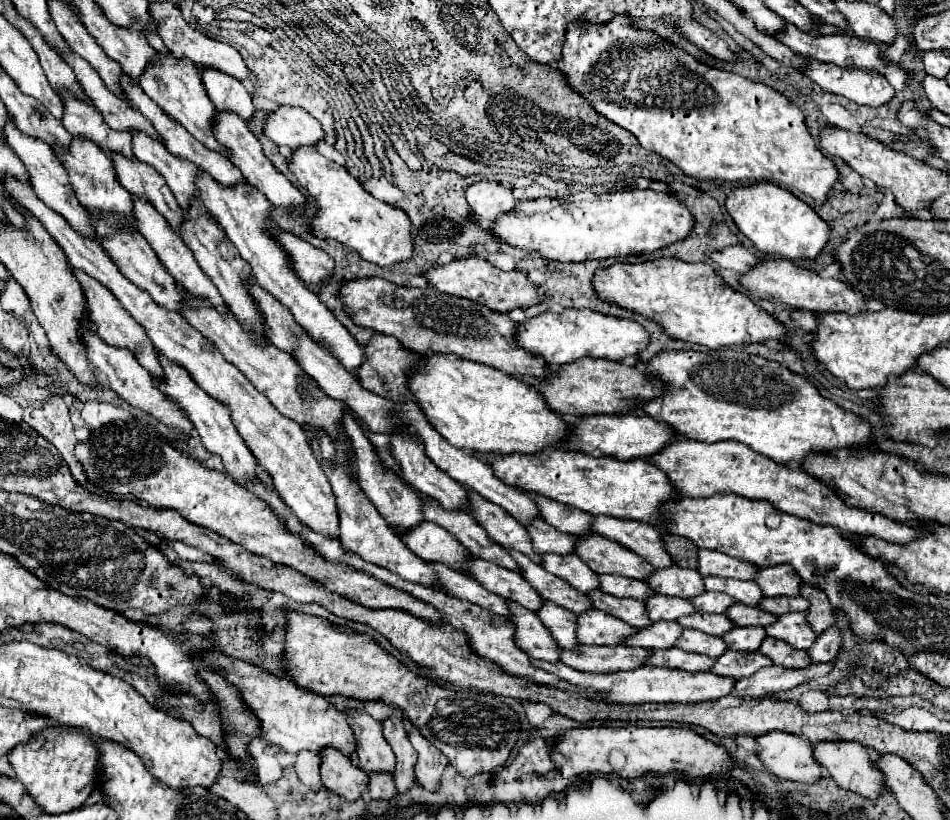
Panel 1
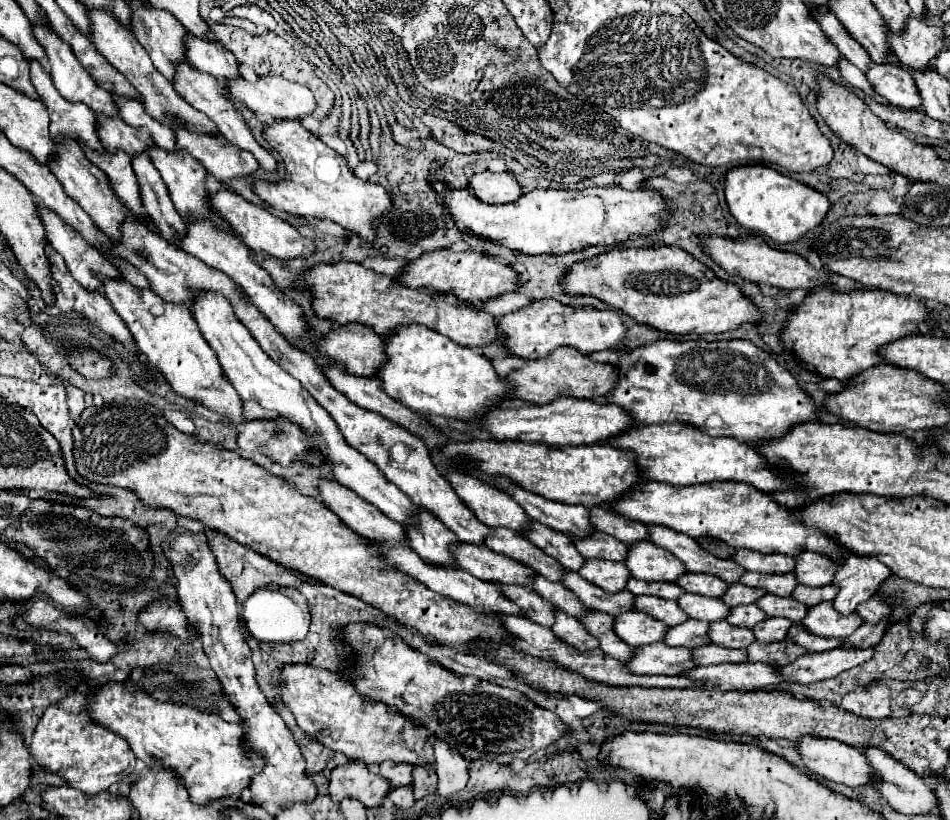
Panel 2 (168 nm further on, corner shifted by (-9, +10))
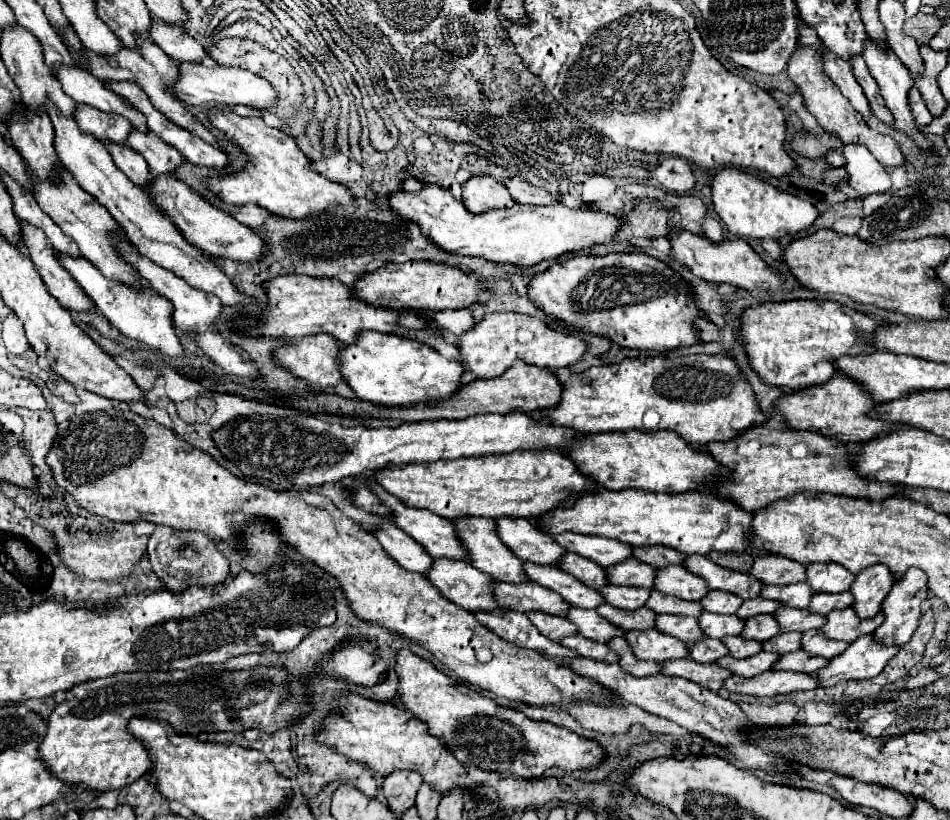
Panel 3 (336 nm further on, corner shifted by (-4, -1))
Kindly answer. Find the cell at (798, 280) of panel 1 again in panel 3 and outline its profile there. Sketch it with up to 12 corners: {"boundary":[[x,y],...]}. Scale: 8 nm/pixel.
{"boundary":[[668,234],[672,258],[706,282],[776,290],[746,240]]}

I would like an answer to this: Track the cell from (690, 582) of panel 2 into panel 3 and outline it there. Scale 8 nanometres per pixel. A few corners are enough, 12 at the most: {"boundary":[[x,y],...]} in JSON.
{"boundary":[[710,592],[700,600],[704,610],[736,614],[742,598]]}

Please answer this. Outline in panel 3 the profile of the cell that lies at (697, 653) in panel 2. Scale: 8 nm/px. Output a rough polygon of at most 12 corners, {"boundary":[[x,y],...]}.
{"boundary":[[770,652],[736,660],[720,658],[718,666],[736,676],[752,678],[778,662]]}

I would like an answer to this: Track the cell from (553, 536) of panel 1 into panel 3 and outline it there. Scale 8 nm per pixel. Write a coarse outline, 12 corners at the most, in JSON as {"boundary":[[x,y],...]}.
{"boundary":[[636,558],[608,566],[616,586],[652,590],[656,568]]}

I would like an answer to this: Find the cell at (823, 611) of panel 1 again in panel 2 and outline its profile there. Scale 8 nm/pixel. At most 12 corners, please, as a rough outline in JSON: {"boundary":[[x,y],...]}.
{"boundary":[[851,553],[837,569],[835,611],[853,613],[889,575],[881,561]]}

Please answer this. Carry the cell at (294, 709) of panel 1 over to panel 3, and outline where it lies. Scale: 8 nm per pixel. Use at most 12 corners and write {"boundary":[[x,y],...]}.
{"boundary":[[346,696],[322,742],[380,774],[416,770],[432,790],[494,788],[394,704]]}

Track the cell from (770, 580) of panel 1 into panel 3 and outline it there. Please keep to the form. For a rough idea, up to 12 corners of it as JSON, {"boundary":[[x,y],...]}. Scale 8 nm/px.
{"boundary":[[812,564],[808,584],[816,592],[846,592],[856,580],[840,564]]}

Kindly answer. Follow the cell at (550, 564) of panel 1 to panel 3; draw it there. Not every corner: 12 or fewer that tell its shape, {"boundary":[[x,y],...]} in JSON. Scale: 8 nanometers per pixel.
{"boundary":[[610,586],[608,604],[624,610],[644,608],[648,588]]}

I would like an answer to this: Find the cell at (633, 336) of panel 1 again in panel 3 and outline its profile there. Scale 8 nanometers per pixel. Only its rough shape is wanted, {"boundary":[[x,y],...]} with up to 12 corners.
{"boundary":[[486,314],[458,338],[474,378],[514,360],[570,366],[586,342],[526,314]]}

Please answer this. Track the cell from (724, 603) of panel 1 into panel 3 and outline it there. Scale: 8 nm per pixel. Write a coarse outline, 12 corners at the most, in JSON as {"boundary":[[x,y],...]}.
{"boundary":[[766,598],[744,600],[740,618],[774,614],[782,604]]}

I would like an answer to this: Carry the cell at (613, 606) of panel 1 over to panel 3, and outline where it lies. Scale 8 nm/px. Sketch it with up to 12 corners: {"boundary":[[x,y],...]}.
{"boundary":[[658,614],[656,628],[682,642],[706,636],[692,616]]}

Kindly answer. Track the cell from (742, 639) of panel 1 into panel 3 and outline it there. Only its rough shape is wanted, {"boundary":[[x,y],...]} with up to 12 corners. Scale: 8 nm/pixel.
{"boundary":[[784,632],[764,642],[766,652],[796,652],[802,634]]}

